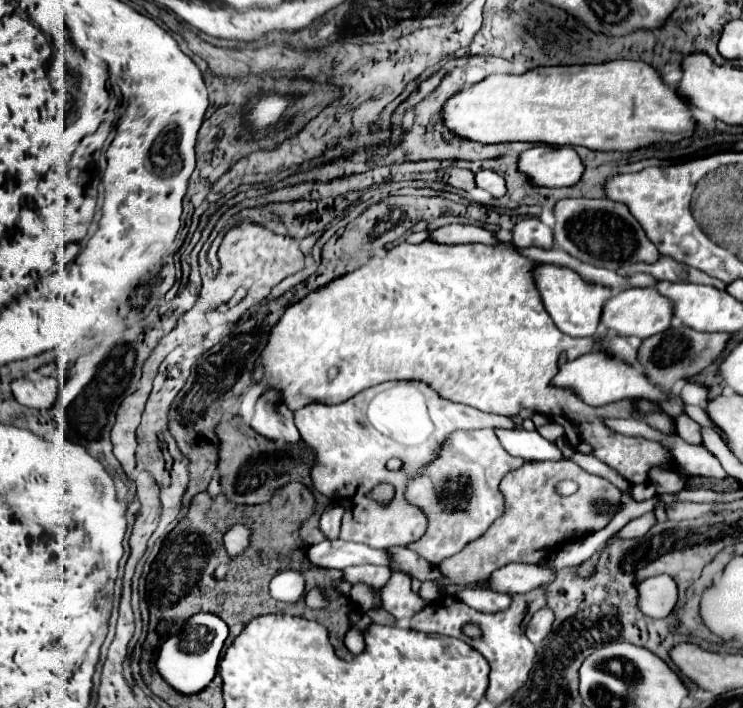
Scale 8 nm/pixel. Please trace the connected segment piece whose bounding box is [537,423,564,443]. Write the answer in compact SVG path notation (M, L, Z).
M549 423L549 425L543 425L543 427L537 427L537 431L552 443L555 443L555 441L562 435L562 432L564 432L563 427L555 427L555 423Z

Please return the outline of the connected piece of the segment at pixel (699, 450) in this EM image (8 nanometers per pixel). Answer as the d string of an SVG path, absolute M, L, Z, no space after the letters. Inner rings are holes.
M677 435L677 437L671 437L669 449L673 451L673 457L677 461L677 469L685 477L691 477L691 475L715 477L715 479L727 477L725 469L717 461L717 457L713 453L709 453L703 445L689 445Z

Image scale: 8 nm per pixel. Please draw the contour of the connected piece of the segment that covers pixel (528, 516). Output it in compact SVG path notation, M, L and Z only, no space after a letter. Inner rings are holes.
M525 461L523 467L503 477L499 489L505 497L505 513L491 525L491 531L439 564L440 572L449 583L467 585L471 581L487 579L495 569L513 561L541 563L557 551L557 547L561 549L571 543L573 537L579 539L607 527L621 501L621 491L611 481L591 475L571 461ZM561 479L577 481L579 489L569 497L557 495L555 485Z

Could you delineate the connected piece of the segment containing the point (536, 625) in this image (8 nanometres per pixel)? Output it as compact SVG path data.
M549 607L539 609L539 611L533 615L533 619L529 621L529 625L527 625L527 637L529 637L533 643L543 641L543 639L549 635L549 631L551 631L553 619L555 619L555 617L553 617L553 611L551 611Z

